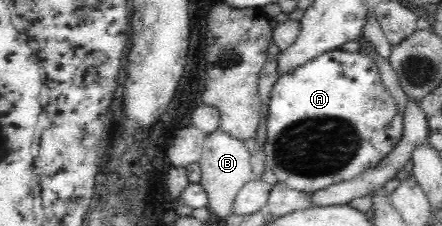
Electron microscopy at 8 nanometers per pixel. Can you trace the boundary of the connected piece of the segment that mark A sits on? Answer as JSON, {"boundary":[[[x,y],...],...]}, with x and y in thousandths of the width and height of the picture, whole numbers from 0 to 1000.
{"boundary":[[[769,212],[719,243],[719,252],[710,252],[710,265],[692,270],[692,279],[670,296],[656,323],[629,332],[627,354],[615,376],[609,451],[602,473],[602,611],[600,628],[593,633],[595,673],[600,677],[600,748],[620,761],[620,774],[627,779],[627,810],[692,854],[738,836],[744,819],[794,796],[833,743],[851,739],[860,704],[885,673],[887,650],[905,624],[912,593],[912,504],[896,487],[891,434],[887,434],[885,412],[864,372],[860,310],[855,310],[848,270],[830,239],[821,243],[814,230],[787,235],[787,226],[771,221]]]}

